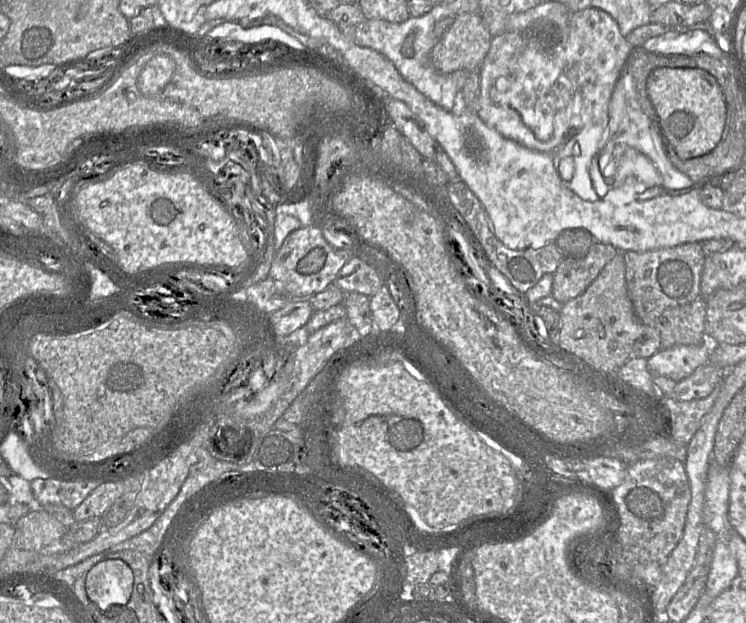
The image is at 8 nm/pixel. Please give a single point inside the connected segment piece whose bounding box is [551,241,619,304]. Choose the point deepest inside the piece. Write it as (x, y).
(573, 276)

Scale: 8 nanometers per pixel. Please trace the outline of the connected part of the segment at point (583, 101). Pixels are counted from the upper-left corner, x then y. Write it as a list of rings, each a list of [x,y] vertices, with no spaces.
[[[585,9],[572,12],[569,18],[564,38],[551,50],[539,50],[536,45],[536,37],[521,31],[504,32],[492,39],[490,49],[479,69],[481,95],[476,114],[490,128],[497,131],[503,137],[514,140],[519,144],[539,152],[545,152],[553,158],[554,167],[564,184],[566,184],[581,199],[595,202],[600,197],[595,192],[593,182],[589,175],[589,166],[595,154],[605,145],[607,140],[607,127],[609,122],[609,103],[614,87],[626,63],[630,62],[633,48],[621,34],[617,22],[608,13],[599,9]]]

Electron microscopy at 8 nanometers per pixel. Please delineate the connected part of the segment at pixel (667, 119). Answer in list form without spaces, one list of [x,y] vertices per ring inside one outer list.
[[[663,67],[650,73],[647,92],[653,104],[654,120],[658,123],[664,146],[670,144],[677,155],[688,160],[711,152],[721,141],[726,123],[726,104],[716,79],[703,70],[685,71]]]

